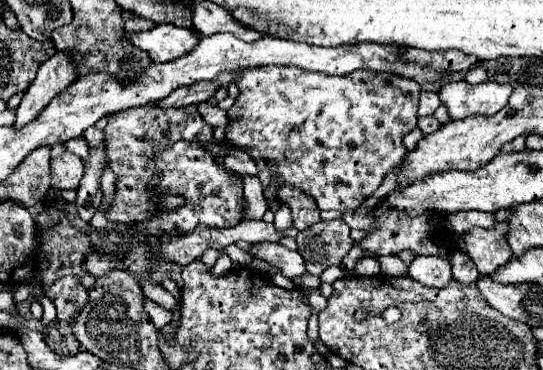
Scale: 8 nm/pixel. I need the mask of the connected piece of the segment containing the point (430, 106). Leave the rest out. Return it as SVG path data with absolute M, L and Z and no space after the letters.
M422 91L420 95L420 107L418 107L418 115L420 117L426 117L426 115L432 115L436 111L436 107L440 105L440 99L436 93L426 93Z

